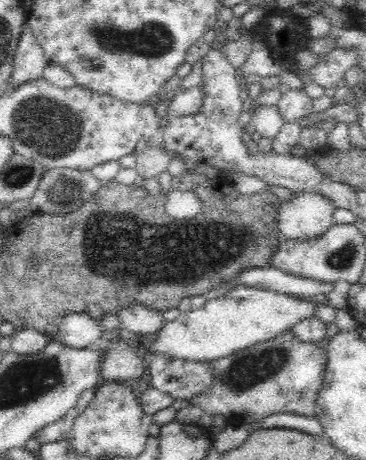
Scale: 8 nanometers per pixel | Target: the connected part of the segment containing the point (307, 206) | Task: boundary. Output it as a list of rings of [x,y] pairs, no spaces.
[[[293,192],[293,198],[287,202],[278,202],[279,211],[277,211],[277,227],[279,235],[285,240],[307,241],[307,239],[313,239],[317,235],[321,235],[329,229],[334,223],[333,213],[337,209],[337,206],[323,198],[323,195],[317,194],[317,192]]]

